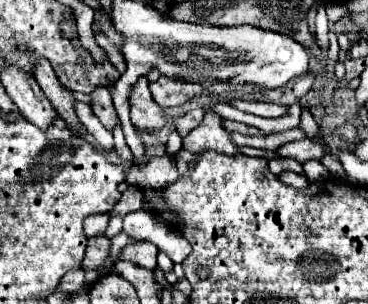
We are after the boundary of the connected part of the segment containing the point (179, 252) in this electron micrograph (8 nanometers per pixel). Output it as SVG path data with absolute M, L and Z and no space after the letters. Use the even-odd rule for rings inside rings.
M133 211L123 217L123 231L137 241L149 241L157 245L163 253L167 253L173 263L183 263L189 253L189 241L173 231L163 219L157 215L149 215L149 211Z

